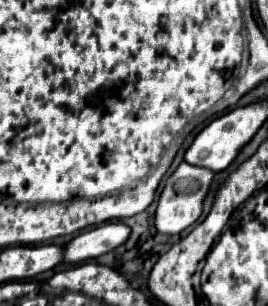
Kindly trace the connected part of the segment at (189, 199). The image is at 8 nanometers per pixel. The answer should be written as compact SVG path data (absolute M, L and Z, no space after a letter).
M181 162L177 166L177 170L167 178L165 188L159 196L157 210L155 210L155 228L157 228L157 232L159 234L179 234L181 230L189 228L201 216L201 202L203 202L203 198L209 190L211 180L213 180L211 170Z

